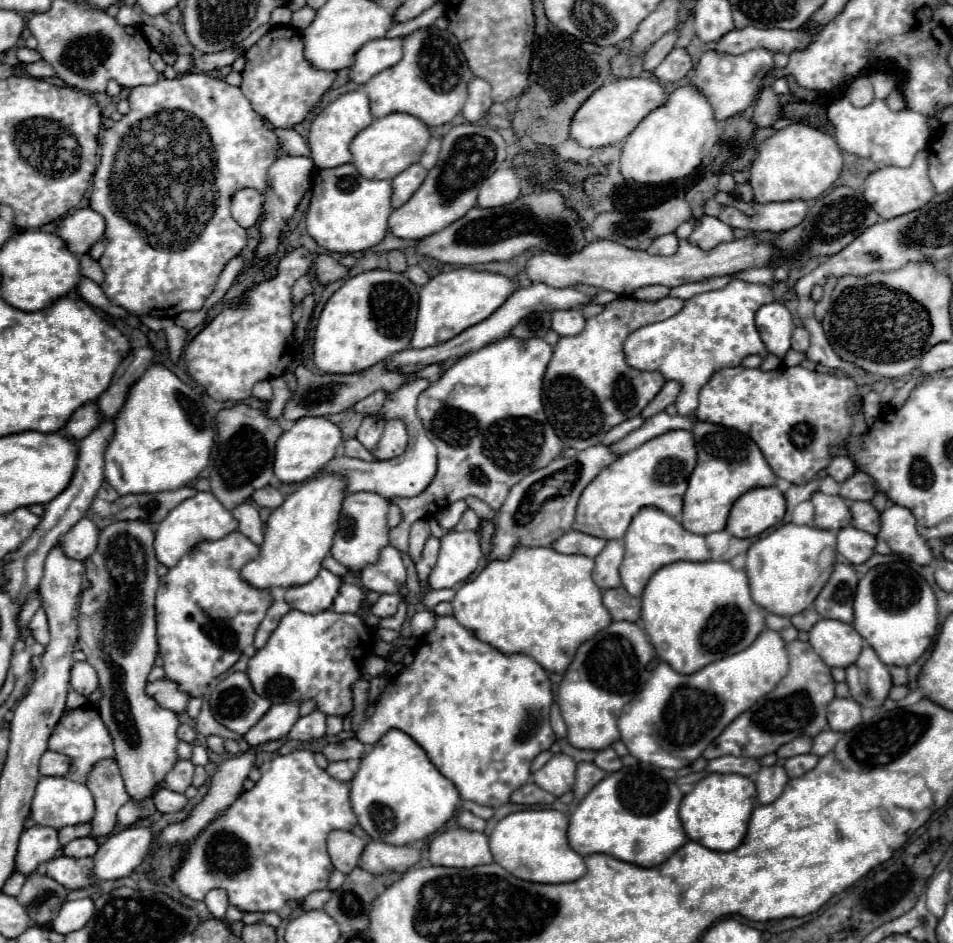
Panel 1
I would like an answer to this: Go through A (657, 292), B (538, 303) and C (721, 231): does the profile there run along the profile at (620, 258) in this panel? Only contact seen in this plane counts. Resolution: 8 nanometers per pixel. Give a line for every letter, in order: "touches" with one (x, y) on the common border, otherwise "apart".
A: touches (652, 284)
B: touches (554, 287)
C: touches (711, 248)

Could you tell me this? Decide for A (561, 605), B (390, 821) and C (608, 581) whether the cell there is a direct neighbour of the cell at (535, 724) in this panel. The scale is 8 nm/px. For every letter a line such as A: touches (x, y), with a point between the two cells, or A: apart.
A: touches (495, 647)
B: touches (425, 753)
C: apart

